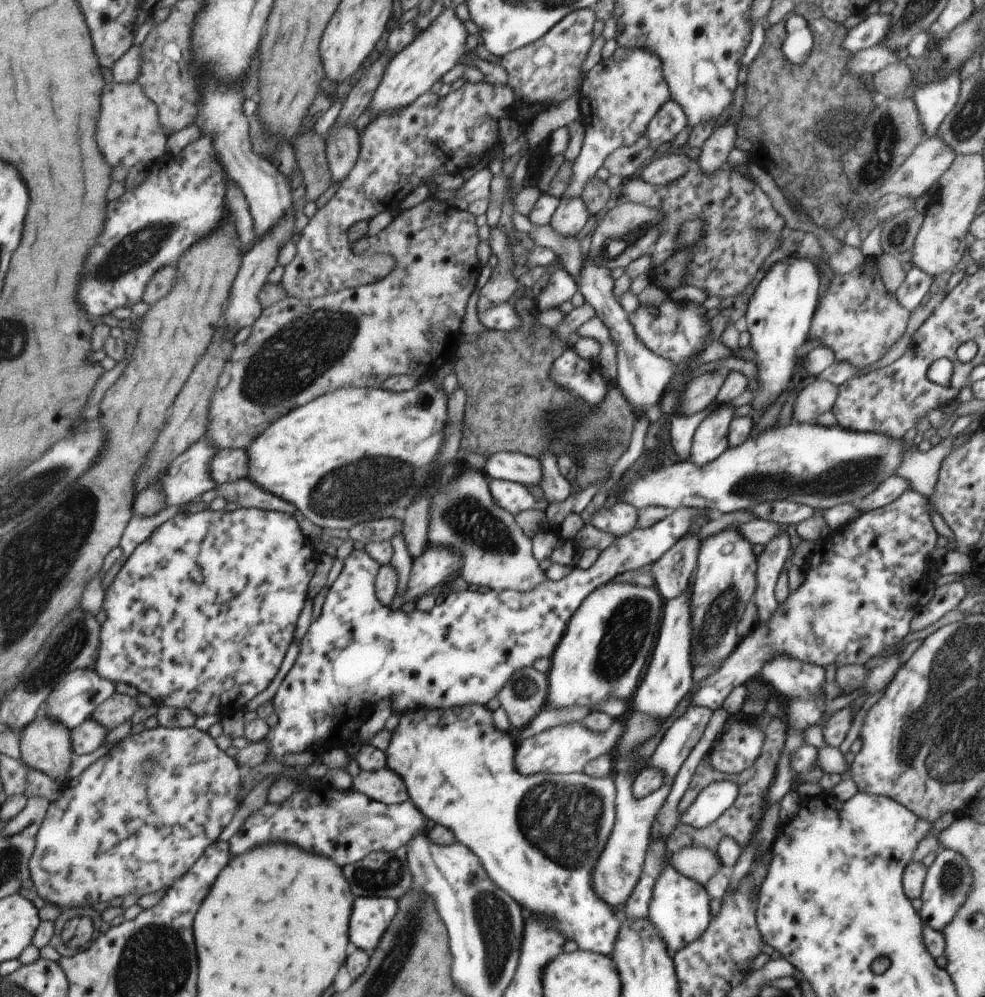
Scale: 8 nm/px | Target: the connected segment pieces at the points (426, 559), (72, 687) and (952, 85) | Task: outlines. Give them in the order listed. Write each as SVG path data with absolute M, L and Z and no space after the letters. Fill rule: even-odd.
M428 546L425 552L412 562L408 586L402 596L395 595L391 609L399 610L404 603L428 595L432 588L446 582L458 568L463 566L463 556L453 549Z
M96 668L76 670L60 682L47 700L42 712L45 716L63 722L64 726L74 730L82 726L88 719L94 718L96 709L116 694L116 684L111 679L104 678Z
M961 70L913 92L923 132L927 137L937 136L940 124L958 103L962 84L960 72Z

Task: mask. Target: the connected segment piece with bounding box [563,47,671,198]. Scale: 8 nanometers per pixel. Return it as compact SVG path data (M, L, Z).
M617 47L610 58L604 58L585 74L585 80L578 95L579 122L585 129L580 155L572 166L570 184L564 197L582 197L588 182L606 163L617 149L635 145L643 137L650 120L656 112L671 99L670 86L663 75L663 63L655 53L644 47Z

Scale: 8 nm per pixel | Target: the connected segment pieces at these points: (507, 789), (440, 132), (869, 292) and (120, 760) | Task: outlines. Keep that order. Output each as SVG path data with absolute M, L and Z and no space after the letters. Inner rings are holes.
M472 703L462 707L434 710L434 711L416 711L408 712L408 714L400 715L400 724L398 728L391 734L391 742L385 756L387 759L387 768L402 776L408 778L407 792L410 801L418 808L418 811L430 821L431 824L438 824L442 827L452 830L456 834L457 843L476 850L476 854L480 854L480 858L484 858L484 866L488 866L488 874L492 874L492 878L496 878L496 882L500 882L500 886L504 886L504 890L508 890L508 894L512 894L512 898L516 898L516 902L520 902L520 906L524 906L524 910L528 910L530 914L540 914L540 916L548 916L554 920L552 928L558 928L566 940L574 940L578 944L580 951L589 951L597 954L612 957L615 953L615 945L619 939L619 933L622 929L622 920L615 913L614 908L606 900L599 898L595 892L594 886L594 868L598 865L598 858L604 851L604 846L611 839L612 830L615 827L615 799L618 788L615 786L613 774L604 777L593 777L586 773L537 773L534 776L520 776L514 770L514 744L512 738L508 736L508 732L500 732L499 728L494 728L492 724L493 716L484 708L484 705Z
M486 82L478 84L465 83L459 90L450 91L442 100L436 92L428 92L415 101L410 107L394 113L380 114L370 120L361 136L360 159L353 174L345 181L334 198L317 212L305 228L299 242L299 255L287 267L283 286L289 297L312 301L330 294L357 288L378 282L391 273L395 261L388 254L356 255L352 250L349 231L361 221L369 221L381 212L391 210L400 212L416 199L411 195L416 188L424 184L434 183L432 175L447 173L458 175L462 172L472 156L482 154L496 142L498 118L503 118L511 112L514 94L508 86L492 86Z
M866 257L864 266L846 275L834 274L822 287L811 338L819 338L824 347L829 347L836 362L847 361L854 367L870 367L888 353L888 348L904 335L908 327L908 310L899 306L894 294L888 292L879 278L876 268L879 258Z
M158 726L152 730L132 735L127 740L118 744L106 756L98 759L90 765L80 776L70 780L69 786L60 793L60 796L48 809L46 822L38 835L36 852L31 860L31 875L36 882L34 891L45 901L59 906L62 910L67 908L90 908L101 902L110 903L114 898L128 899L135 897L141 899L146 894L162 892L162 890L172 889L190 870L196 867L196 862L206 854L206 850L216 842L216 836L224 832L224 828L236 818L242 802L240 802L240 792L242 792L242 780L244 780L245 770L241 768L236 757L232 757L228 750L218 745L210 732L205 732L199 727L169 728ZM148 760L159 761L157 772L153 777L145 776L144 764Z

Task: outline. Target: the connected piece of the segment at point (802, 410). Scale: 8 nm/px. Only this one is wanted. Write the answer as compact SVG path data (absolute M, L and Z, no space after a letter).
M812 378L806 381L804 387L798 392L798 400L794 404L794 418L792 422L808 422L812 424L822 414L832 411L833 404L837 400L839 386L835 386L826 380Z

